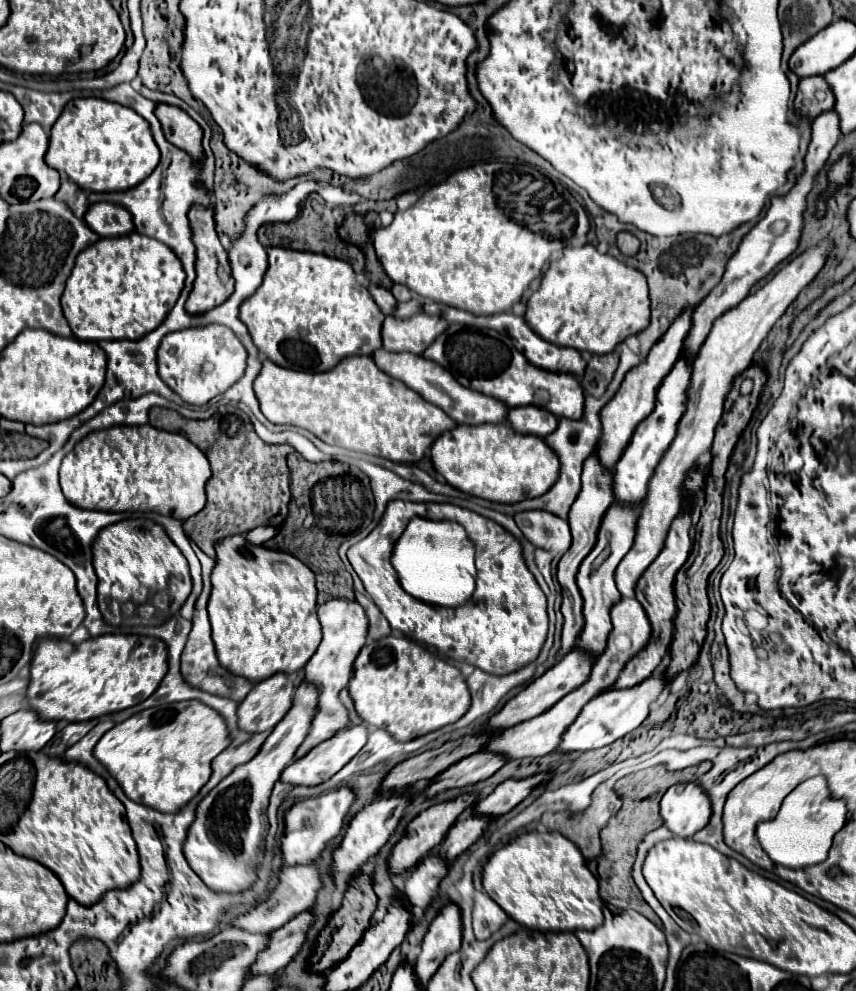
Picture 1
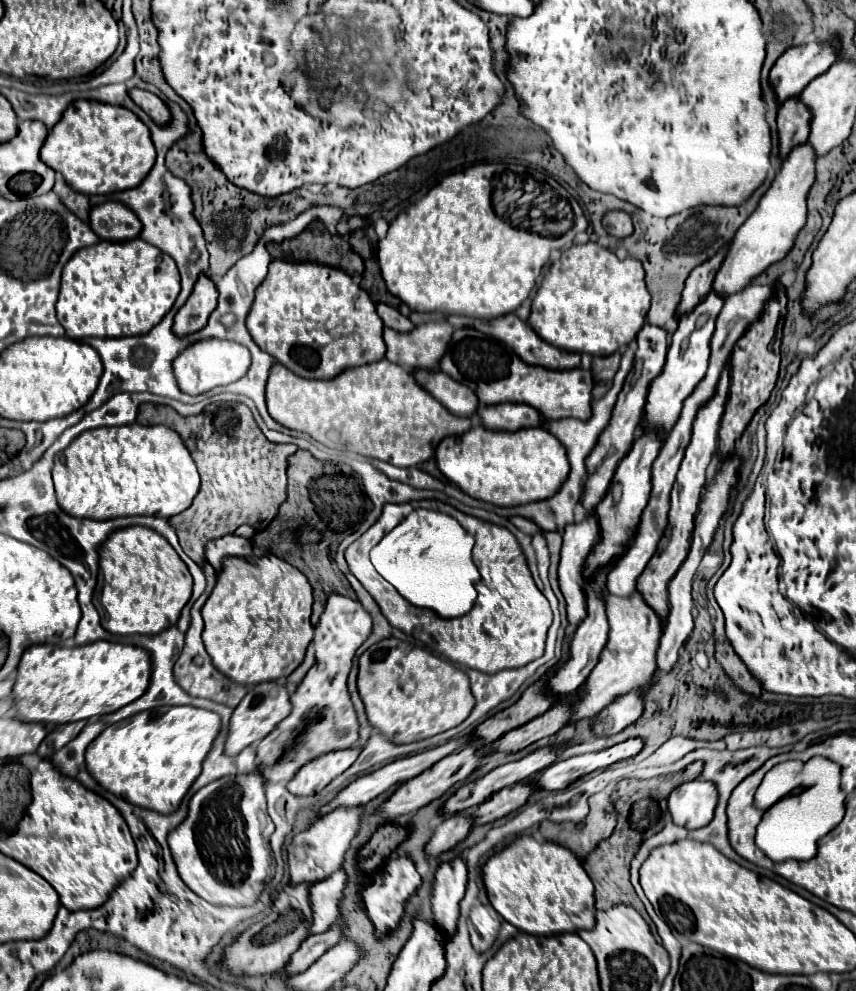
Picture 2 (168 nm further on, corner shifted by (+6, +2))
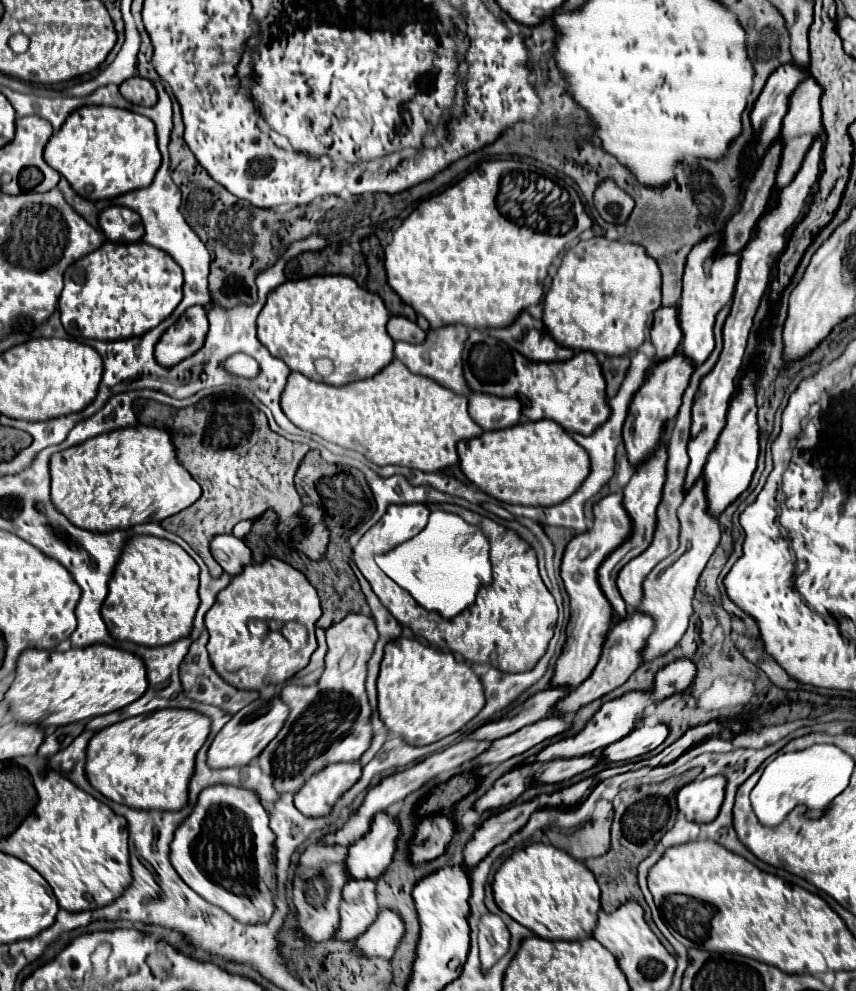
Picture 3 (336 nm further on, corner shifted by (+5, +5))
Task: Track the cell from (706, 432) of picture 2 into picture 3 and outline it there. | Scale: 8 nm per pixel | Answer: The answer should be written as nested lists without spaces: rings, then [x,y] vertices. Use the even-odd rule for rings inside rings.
[[[817,141],[817,145],[813,145],[813,149],[809,149],[809,157],[805,157],[805,165],[801,165],[801,169],[797,171],[795,179],[779,191],[779,205],[777,209],[767,211],[759,221],[757,221],[757,229],[755,229],[755,237],[751,239],[751,243],[741,251],[741,261],[739,261],[739,277],[737,277],[737,287],[735,287],[735,295],[733,295],[733,303],[731,303],[731,313],[725,321],[723,327],[723,351],[721,357],[717,361],[717,365],[713,367],[713,371],[703,377],[699,391],[695,395],[695,403],[693,403],[693,425],[691,425],[691,441],[689,441],[689,467],[687,467],[687,475],[685,475],[685,485],[683,491],[687,493],[695,481],[701,477],[705,461],[709,457],[709,453],[715,449],[717,439],[725,427],[725,419],[727,419],[727,409],[731,403],[731,397],[735,395],[737,389],[737,377],[743,369],[745,363],[745,355],[747,355],[747,343],[749,343],[749,335],[751,329],[755,325],[755,315],[757,309],[761,305],[761,299],[769,287],[769,273],[773,267],[775,257],[785,249],[785,233],[789,231],[789,227],[795,223],[797,215],[803,209],[805,197],[809,195],[811,185],[815,183],[817,175],[819,175],[819,159],[821,159],[821,141]]]

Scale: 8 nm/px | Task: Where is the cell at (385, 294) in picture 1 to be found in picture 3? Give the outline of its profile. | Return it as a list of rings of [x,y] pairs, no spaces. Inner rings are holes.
[[[393,315],[387,323],[387,331],[395,341],[409,341],[409,343],[421,343],[425,339],[425,331],[407,317]]]

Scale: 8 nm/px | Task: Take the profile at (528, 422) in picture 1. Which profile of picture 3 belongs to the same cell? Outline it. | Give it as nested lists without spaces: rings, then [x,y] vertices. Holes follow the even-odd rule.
[[[473,393],[469,397],[469,415],[483,429],[507,429],[519,423],[521,403],[513,397],[485,397],[485,393]]]

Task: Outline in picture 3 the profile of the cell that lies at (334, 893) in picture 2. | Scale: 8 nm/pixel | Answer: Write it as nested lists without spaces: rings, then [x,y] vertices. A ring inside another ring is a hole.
[[[379,813],[373,819],[369,833],[347,849],[347,857],[343,861],[345,875],[351,881],[377,879],[393,857],[397,835],[397,821],[387,813]]]

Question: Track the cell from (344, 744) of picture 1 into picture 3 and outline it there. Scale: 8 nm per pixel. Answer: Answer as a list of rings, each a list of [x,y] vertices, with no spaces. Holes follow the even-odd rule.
[[[331,763],[315,773],[293,797],[295,807],[307,817],[327,815],[341,793],[361,777],[361,763]]]

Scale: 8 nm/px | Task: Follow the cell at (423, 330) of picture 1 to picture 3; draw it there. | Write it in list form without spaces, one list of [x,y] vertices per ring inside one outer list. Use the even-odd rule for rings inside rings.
[[[461,323],[445,325],[439,329],[429,329],[425,341],[419,345],[395,341],[395,357],[399,361],[403,361],[409,371],[413,371],[417,375],[425,375],[443,387],[465,395],[465,393],[469,393],[469,387],[465,385],[465,379],[461,377],[461,349],[463,349],[465,337],[467,337],[467,327]]]

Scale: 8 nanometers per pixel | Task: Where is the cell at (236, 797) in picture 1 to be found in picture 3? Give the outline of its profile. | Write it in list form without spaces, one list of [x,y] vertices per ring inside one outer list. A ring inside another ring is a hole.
[[[213,785],[199,793],[191,815],[179,825],[171,841],[169,859],[179,877],[205,901],[221,907],[241,923],[265,923],[273,915],[275,897],[275,833],[269,827],[269,813],[255,791],[235,785]]]

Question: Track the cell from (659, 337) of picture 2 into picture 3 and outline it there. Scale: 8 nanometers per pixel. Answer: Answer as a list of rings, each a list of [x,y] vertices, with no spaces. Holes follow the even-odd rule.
[[[661,307],[655,311],[649,339],[655,347],[655,359],[653,359],[655,363],[673,357],[677,353],[677,347],[681,345],[681,329],[677,329],[675,307]]]

